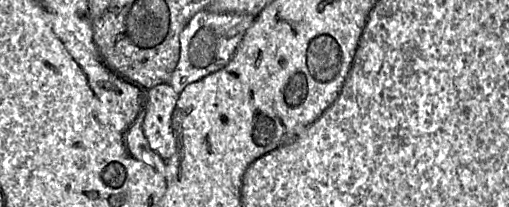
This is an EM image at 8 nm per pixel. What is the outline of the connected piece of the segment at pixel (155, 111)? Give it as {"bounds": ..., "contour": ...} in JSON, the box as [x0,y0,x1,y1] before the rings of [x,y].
{"bounds":[143,83,179,160],"contour":[[[167,83],[154,86],[147,93],[143,131],[150,148],[163,160],[169,160],[176,150],[172,115],[179,94]]]}

